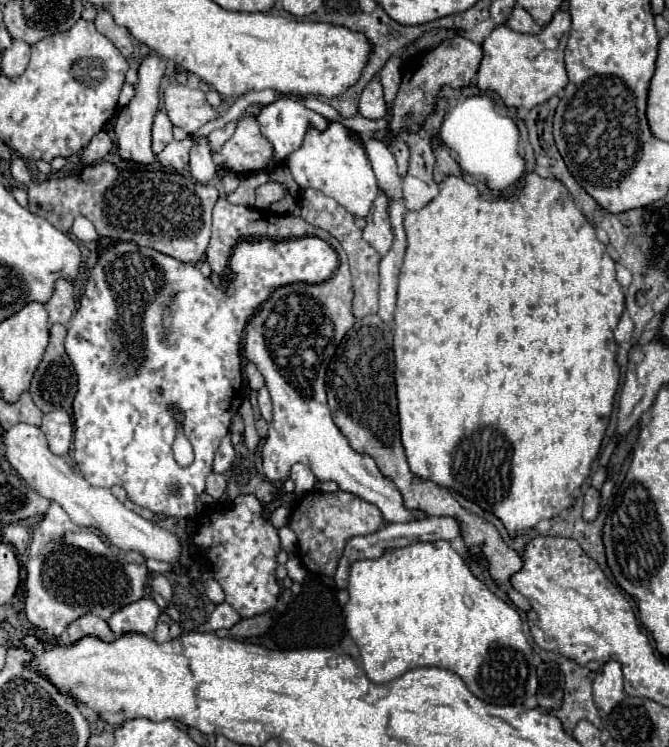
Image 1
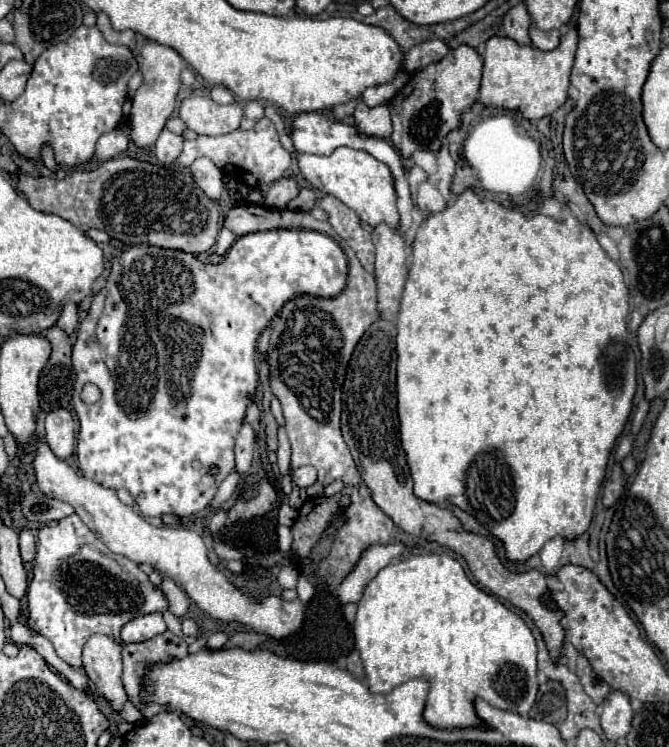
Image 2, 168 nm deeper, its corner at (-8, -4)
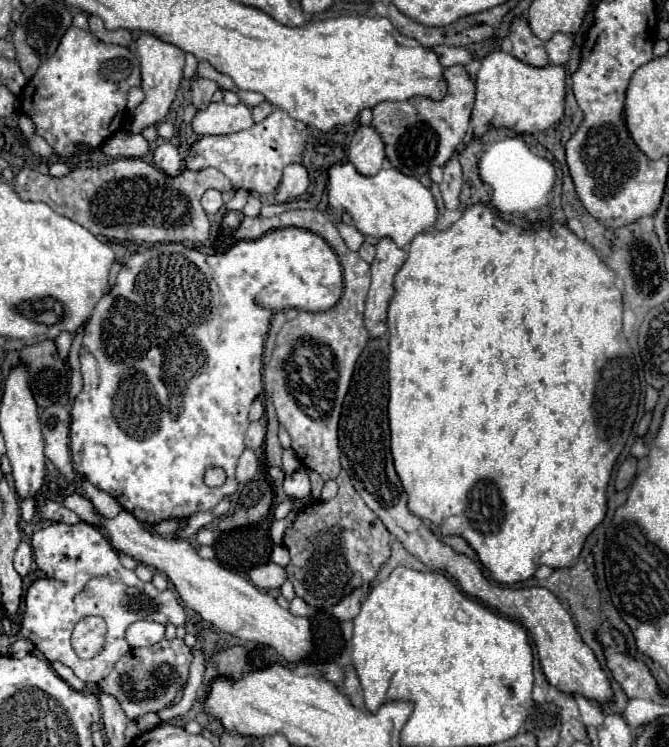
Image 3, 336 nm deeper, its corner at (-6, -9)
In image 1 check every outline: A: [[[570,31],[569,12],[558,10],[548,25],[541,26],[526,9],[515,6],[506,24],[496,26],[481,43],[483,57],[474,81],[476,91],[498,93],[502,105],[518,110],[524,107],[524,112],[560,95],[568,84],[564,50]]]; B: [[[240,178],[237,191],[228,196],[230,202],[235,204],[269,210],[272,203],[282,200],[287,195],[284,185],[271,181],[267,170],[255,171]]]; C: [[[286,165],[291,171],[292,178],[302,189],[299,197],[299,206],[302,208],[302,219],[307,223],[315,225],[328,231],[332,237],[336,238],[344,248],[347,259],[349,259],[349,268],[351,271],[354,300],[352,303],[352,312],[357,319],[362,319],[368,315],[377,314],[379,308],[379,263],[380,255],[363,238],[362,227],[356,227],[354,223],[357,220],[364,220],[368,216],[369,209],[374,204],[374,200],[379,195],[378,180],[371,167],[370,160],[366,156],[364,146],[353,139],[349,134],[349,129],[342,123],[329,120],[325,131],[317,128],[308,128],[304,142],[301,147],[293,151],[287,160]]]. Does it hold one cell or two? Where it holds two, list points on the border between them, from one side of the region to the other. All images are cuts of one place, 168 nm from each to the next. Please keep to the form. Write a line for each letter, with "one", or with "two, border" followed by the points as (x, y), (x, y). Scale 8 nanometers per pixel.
A: two, border (504, 24), (518, 33), (528, 34), (539, 33), (543, 26)
B: two, border (269, 180), (254, 192), (255, 206)
C: two, border (302, 190), (311, 187), (323, 192), (336, 200), (356, 220)

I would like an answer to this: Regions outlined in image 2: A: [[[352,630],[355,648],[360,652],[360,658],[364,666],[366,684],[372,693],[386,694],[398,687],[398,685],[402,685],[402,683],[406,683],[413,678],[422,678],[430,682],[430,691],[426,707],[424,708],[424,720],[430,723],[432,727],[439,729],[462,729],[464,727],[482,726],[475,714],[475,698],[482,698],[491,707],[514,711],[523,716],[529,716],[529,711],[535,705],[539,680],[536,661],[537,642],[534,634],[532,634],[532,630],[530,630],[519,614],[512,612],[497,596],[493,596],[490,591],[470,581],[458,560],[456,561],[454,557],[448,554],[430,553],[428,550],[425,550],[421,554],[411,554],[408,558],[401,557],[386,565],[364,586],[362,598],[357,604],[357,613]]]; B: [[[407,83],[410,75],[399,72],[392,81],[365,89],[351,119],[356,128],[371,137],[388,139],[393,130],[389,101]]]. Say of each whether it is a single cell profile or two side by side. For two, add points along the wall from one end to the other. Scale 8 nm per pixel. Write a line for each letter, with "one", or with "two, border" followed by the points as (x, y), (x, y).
A: one
B: two, border (360, 101), (365, 102), (369, 106), (376, 106), (381, 102), (388, 104)

